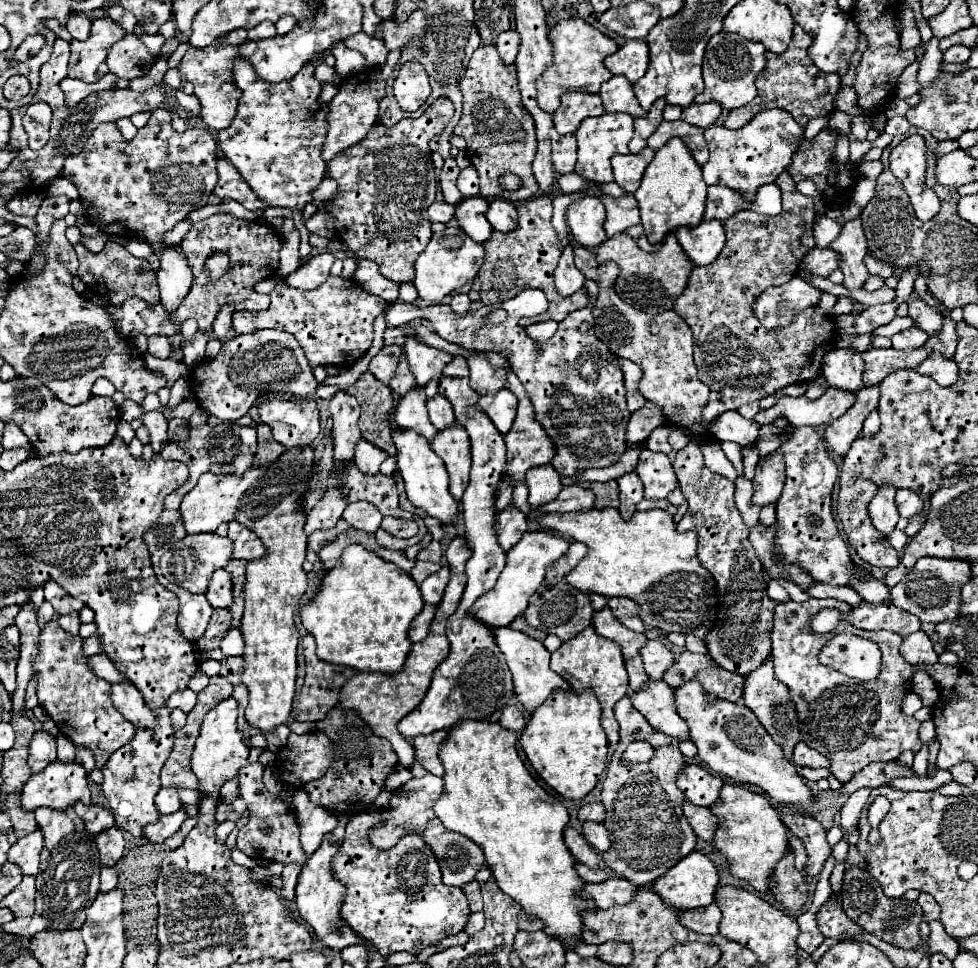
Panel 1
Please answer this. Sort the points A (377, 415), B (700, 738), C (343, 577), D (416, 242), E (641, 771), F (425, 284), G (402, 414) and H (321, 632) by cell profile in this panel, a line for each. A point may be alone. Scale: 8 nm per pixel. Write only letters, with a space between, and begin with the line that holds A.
A
B
C H
D
E
F
G

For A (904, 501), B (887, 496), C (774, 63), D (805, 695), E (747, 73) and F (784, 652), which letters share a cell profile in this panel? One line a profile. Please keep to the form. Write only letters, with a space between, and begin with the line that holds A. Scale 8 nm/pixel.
A
B
C
D F
E

